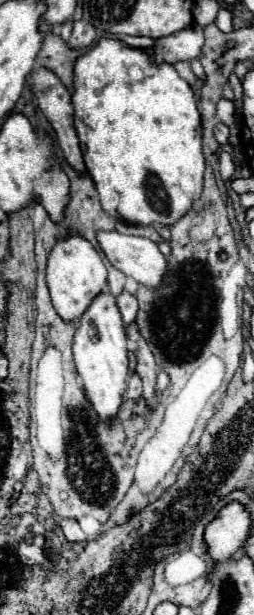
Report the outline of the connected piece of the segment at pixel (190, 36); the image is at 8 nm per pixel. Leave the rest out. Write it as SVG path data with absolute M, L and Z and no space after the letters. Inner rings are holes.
M196 22L188 28L174 32L170 36L164 36L162 40L154 44L154 56L156 62L178 62L178 60L192 60L198 58L204 46L204 30Z

